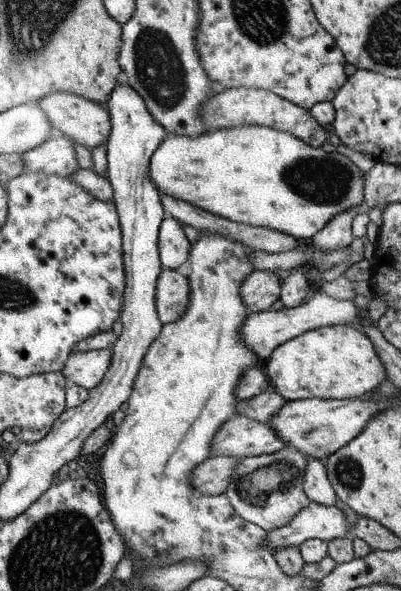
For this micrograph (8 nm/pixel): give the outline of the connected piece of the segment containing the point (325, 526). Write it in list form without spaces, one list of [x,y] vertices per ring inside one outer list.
[[[309,502],[284,527],[267,531],[264,545],[272,554],[281,547],[298,547],[307,539],[340,539],[347,536],[347,525],[339,508]]]

